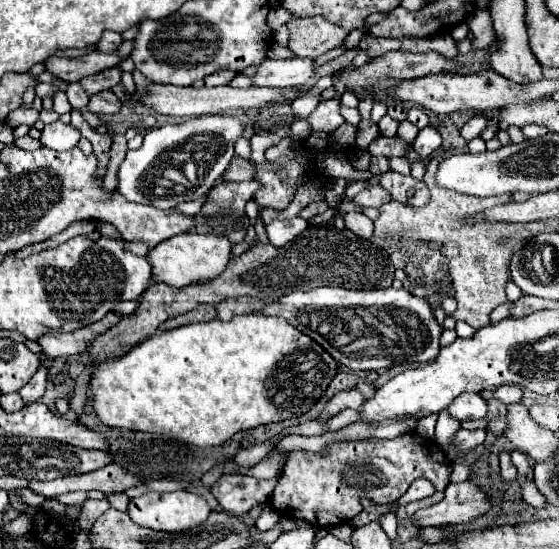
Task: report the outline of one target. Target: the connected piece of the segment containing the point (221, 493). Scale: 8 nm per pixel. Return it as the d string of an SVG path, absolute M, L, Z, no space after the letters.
M222 475L212 487L214 497L230 515L246 515L256 505L270 499L276 479L256 479L250 475Z

